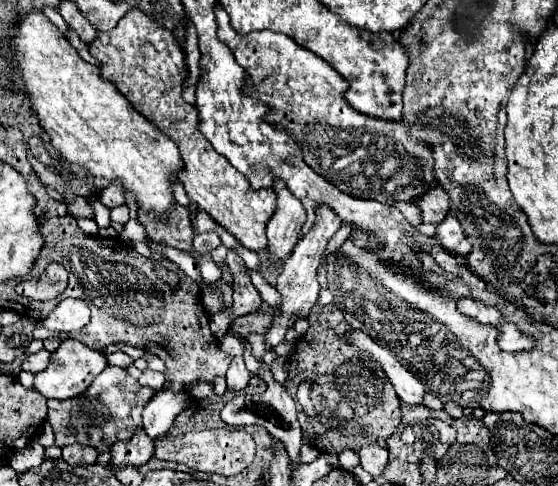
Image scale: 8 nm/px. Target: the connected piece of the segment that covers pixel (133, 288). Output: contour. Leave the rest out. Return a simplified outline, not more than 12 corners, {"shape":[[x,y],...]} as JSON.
{"shape":[[44,220],[40,262],[92,308],[70,334],[164,362],[172,392],[214,384],[220,352],[198,286],[164,284],[120,238]]}

